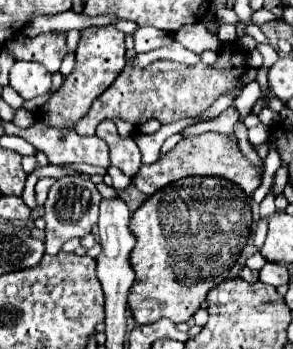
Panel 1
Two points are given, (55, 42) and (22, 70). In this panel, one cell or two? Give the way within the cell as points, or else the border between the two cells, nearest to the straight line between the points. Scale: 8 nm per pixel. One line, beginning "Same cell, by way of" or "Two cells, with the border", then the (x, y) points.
Two cells, with the border (16, 61), (30, 61), (40, 63), (43, 67), (45, 67), (45, 69), (47, 69), (47, 71), (49, 71), (49, 73), (52, 74)

